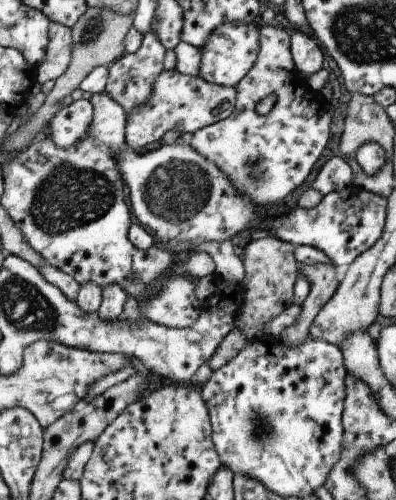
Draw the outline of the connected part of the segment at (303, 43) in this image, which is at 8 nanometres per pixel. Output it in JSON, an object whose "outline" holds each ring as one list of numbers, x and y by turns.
{"outline":[[297,28,289,32,290,53,296,72,301,76,315,74,321,69,323,54,313,40]]}

